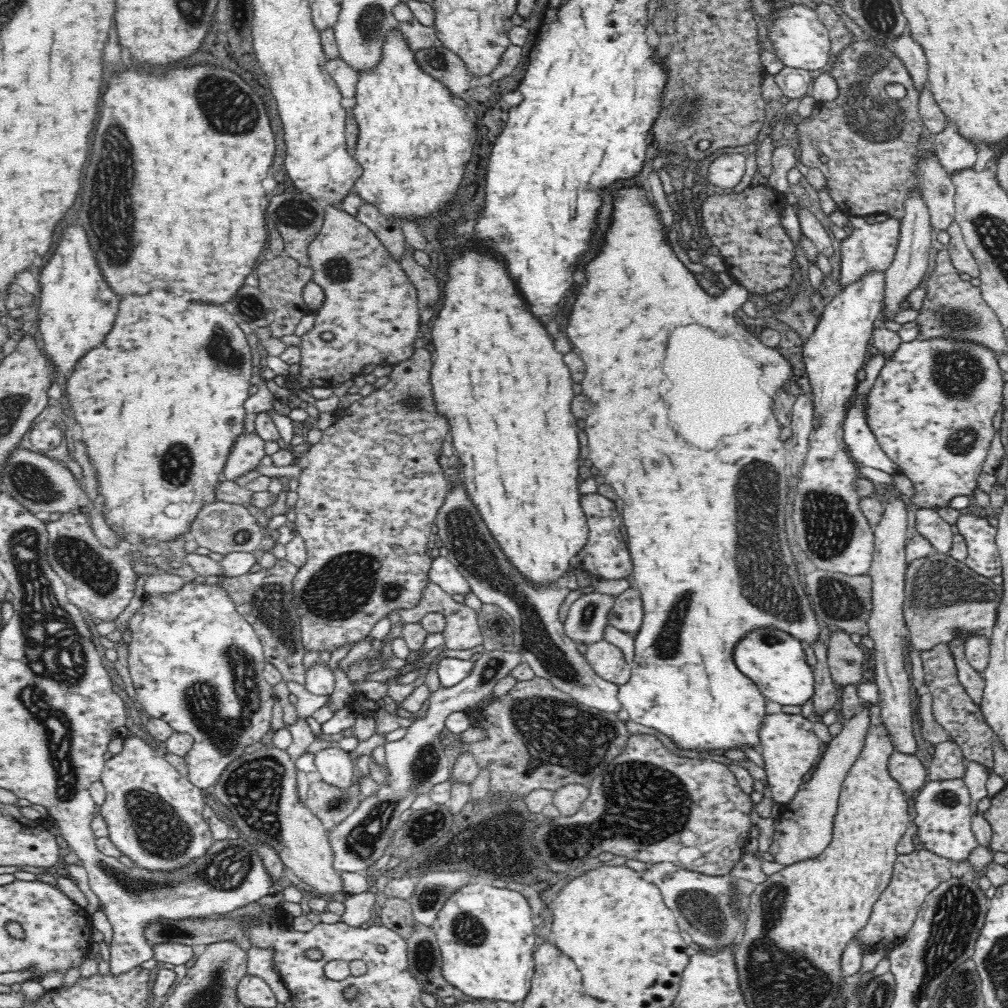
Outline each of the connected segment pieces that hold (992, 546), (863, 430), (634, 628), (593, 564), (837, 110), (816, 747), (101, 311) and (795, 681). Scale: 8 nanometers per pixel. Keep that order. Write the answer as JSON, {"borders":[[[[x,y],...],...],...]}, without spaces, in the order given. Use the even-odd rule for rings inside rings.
{"borders":[[[[966,511],[960,514],[955,524],[966,541],[967,567],[982,578],[1002,576],[1001,559],[995,542],[997,528],[990,525],[988,518]]],[[[858,382],[855,390],[857,392],[855,404],[848,410],[844,421],[844,442],[852,460],[858,465],[878,468],[891,475],[901,474],[898,465],[894,464],[894,461],[890,460],[882,450],[875,434],[871,432],[869,424],[866,422],[865,396],[869,390],[868,382]]],[[[630,587],[620,594],[608,615],[610,626],[624,633],[638,632],[643,622],[643,602],[639,591]]],[[[594,492],[594,494],[581,495],[581,509],[584,511],[588,536],[587,544],[575,559],[577,565],[587,571],[590,571],[596,578],[605,580],[620,580],[631,576],[633,562],[629,553],[628,545],[624,540],[624,534],[620,530],[623,524],[622,516],[616,512],[614,501]]],[[[875,40],[854,41],[848,46],[844,47],[837,59],[833,62],[832,69],[829,71],[830,75],[836,80],[839,87],[839,98],[831,102],[818,102],[812,115],[808,116],[803,122],[800,120],[797,126],[798,143],[800,144],[800,162],[808,168],[819,167],[826,177],[825,188],[829,192],[832,200],[837,204],[838,212],[842,212],[842,216],[847,216],[850,219],[865,216],[889,216],[896,221],[902,221],[903,214],[906,213],[906,205],[904,200],[908,198],[908,194],[918,185],[917,172],[914,169],[914,162],[916,162],[915,153],[917,152],[917,143],[919,142],[920,134],[926,129],[922,117],[919,114],[919,93],[910,73],[906,70],[904,63],[886,48],[885,42],[876,42]],[[824,153],[828,157],[828,163],[822,164],[817,160],[818,154]]],[[[781,711],[776,714],[767,714],[761,724],[758,750],[764,760],[767,782],[776,803],[788,804],[804,783],[802,778],[812,770],[814,763],[818,764],[820,760],[821,740],[813,731],[814,723],[813,717]]],[[[80,224],[66,226],[62,230],[52,258],[40,272],[39,281],[39,320],[34,326],[38,326],[42,333],[44,353],[56,365],[62,381],[64,372],[74,370],[74,364],[86,350],[106,338],[106,332],[110,332],[114,324],[120,296],[106,284],[104,276],[96,268],[94,250],[90,248],[88,236]]],[[[762,629],[744,635],[736,643],[733,657],[738,670],[753,681],[766,700],[782,704],[782,706],[788,706],[788,704],[790,706],[803,706],[814,696],[813,670],[806,661],[804,649],[805,646],[802,641],[782,630]]]]}

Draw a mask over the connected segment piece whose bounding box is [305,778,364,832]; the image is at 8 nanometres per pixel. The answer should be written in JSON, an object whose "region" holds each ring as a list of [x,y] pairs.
{"region":[[[355,778],[346,790],[321,780],[309,784],[305,805],[322,821],[326,831],[330,832],[360,804],[362,798],[364,796],[358,791]]]}

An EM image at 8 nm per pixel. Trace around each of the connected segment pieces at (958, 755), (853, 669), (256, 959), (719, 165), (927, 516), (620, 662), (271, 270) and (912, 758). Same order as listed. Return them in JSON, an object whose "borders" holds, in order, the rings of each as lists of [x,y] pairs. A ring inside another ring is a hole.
{"borders":[[[[951,739],[934,745],[934,757],[928,766],[928,780],[950,780],[965,775],[965,756]]],[[[834,628],[832,630],[827,645],[827,661],[833,681],[839,688],[860,683],[864,674],[862,662],[866,658],[864,650],[850,639],[850,634]]],[[[252,946],[246,951],[246,955],[246,974],[264,979],[268,987],[272,990],[272,993],[274,993],[274,997],[276,997],[279,1006],[281,1003],[290,1000],[291,996],[289,990],[273,968],[273,948],[259,949]]],[[[724,154],[709,164],[705,182],[714,184],[719,190],[730,190],[744,176],[746,165],[742,154]]],[[[916,508],[916,530],[931,542],[936,552],[948,555],[952,548],[953,536],[948,522],[944,521],[935,509]]],[[[604,639],[587,645],[588,664],[596,674],[619,687],[630,680],[632,664],[626,663],[622,650]]],[[[280,254],[268,256],[256,267],[259,280],[259,287],[272,298],[276,318],[268,326],[272,336],[280,338],[286,334],[294,334],[295,326],[302,315],[309,312],[304,302],[302,291],[308,281],[312,281],[311,267],[302,266],[297,260]]],[[[895,751],[890,755],[888,770],[906,794],[919,791],[926,783],[926,768],[916,755]]]]}

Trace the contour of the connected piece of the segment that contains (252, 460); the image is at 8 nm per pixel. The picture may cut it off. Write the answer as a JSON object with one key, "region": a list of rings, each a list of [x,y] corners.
{"region":[[[250,432],[237,436],[225,460],[222,478],[226,481],[234,481],[261,465],[260,459],[264,458],[264,455],[264,440],[258,433]]]}

